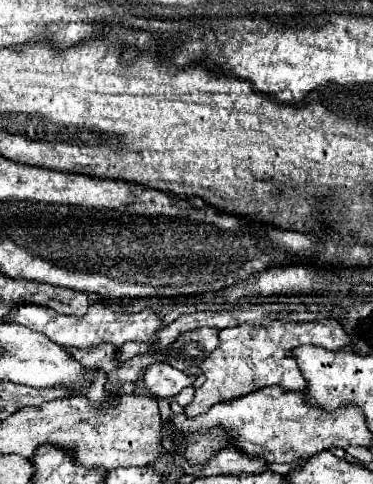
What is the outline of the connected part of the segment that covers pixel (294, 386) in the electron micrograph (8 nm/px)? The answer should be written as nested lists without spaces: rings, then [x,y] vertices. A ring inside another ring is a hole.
[[[274,321],[272,325],[238,325],[226,327],[220,331],[220,345],[210,353],[210,357],[202,363],[202,373],[206,377],[204,385],[196,389],[194,401],[184,407],[186,417],[196,417],[206,413],[212,405],[220,401],[230,401],[242,397],[246,393],[258,391],[262,387],[278,385],[284,391],[302,391],[306,389],[306,381],[296,365],[296,361],[288,361],[288,351],[300,345],[316,345],[324,349],[342,349],[350,345],[350,337],[342,329],[338,321],[326,323],[286,323]]]

